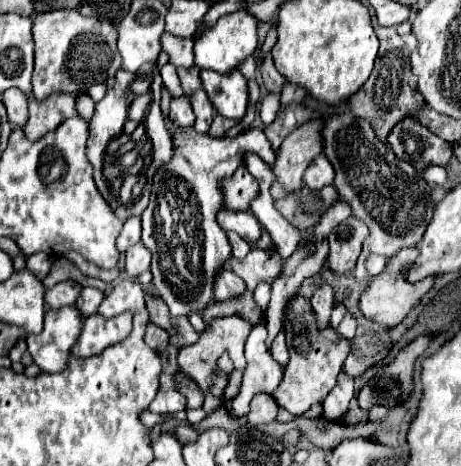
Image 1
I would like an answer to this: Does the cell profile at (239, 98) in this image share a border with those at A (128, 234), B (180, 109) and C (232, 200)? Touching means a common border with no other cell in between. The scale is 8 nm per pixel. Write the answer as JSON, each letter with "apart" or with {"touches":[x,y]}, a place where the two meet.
{"A":"apart","B":"apart","C":"apart"}

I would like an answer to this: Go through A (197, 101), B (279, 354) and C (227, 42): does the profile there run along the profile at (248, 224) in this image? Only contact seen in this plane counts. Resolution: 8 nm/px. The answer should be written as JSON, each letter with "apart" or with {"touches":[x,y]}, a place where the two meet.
{"A":"apart","B":"apart","C":"apart"}

